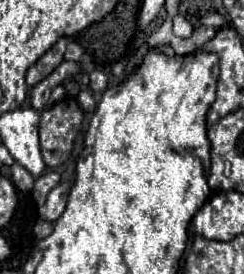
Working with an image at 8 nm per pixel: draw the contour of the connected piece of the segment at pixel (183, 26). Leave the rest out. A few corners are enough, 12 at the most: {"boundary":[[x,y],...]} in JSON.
{"boundary":[[173,17],[173,33],[191,37],[193,25],[185,17]]}

